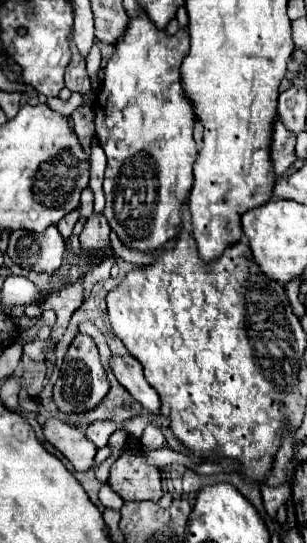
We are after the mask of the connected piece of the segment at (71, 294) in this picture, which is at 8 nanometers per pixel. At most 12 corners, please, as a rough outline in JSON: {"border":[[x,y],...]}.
{"border":[[82,280],[44,300],[58,316],[50,340],[58,342],[82,304]]}

